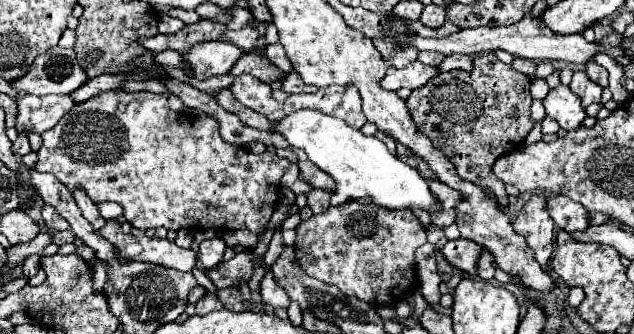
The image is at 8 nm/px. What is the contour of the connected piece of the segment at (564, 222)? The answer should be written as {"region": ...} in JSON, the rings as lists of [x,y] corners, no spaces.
{"region":[[[561,194],[549,196],[547,208],[549,208],[551,218],[561,230],[567,230],[567,232],[581,230],[583,232],[589,228],[589,220],[587,220],[589,212],[581,204],[569,200],[567,196],[561,196]]]}

